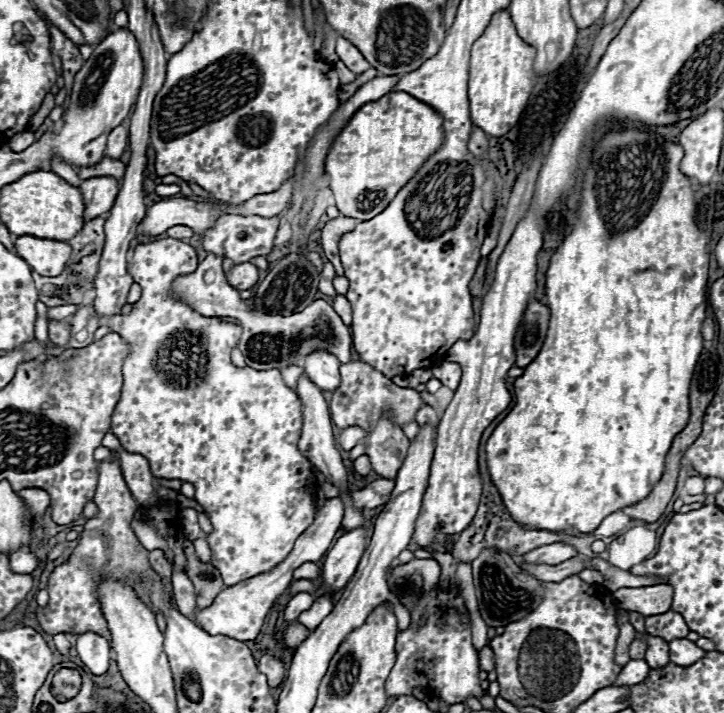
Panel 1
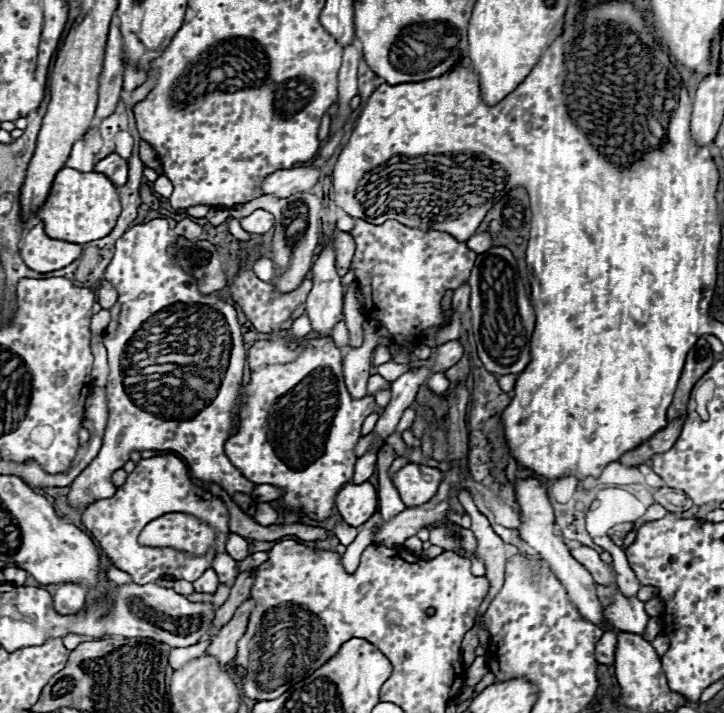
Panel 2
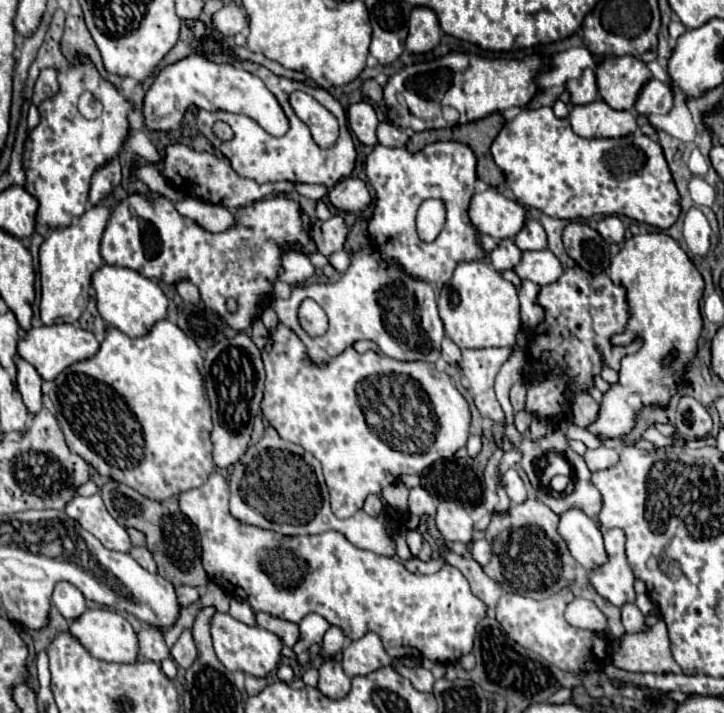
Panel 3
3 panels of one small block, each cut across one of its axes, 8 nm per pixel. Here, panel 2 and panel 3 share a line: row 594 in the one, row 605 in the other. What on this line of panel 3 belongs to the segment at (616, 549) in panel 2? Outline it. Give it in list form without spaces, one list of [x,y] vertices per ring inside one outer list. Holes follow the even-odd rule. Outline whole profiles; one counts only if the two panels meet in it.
[[[624,604],[622,606],[622,622],[626,632],[630,634],[638,634],[638,632],[646,632],[648,626],[644,622],[644,614],[638,610],[636,604]]]

